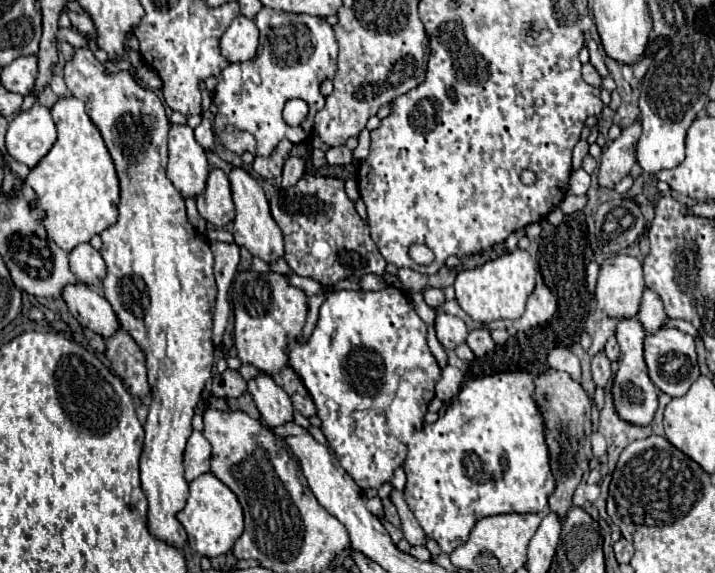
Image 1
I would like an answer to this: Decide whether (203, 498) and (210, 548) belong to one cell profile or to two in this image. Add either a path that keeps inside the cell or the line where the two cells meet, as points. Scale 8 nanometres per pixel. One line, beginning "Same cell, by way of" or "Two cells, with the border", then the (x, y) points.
Same cell, by way of (224, 511), (221, 548)

